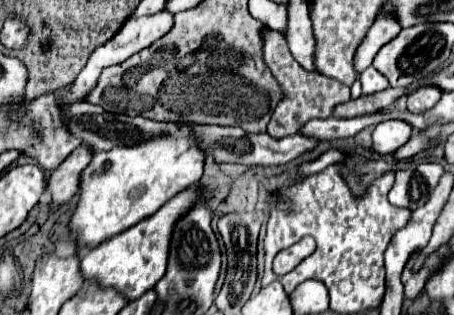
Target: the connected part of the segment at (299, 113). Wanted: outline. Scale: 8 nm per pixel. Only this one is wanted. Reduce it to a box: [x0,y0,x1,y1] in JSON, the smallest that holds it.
[262,27,350,139]

